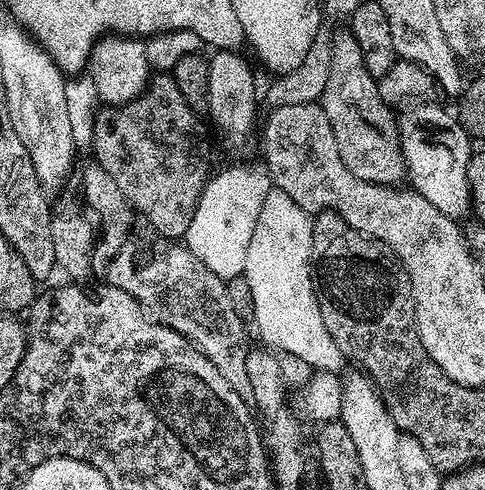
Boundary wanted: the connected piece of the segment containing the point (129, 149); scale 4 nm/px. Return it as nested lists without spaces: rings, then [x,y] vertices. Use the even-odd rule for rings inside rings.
[[[169,73],[154,74],[142,95],[118,107],[102,106],[94,117],[92,158],[119,185],[130,208],[137,215],[141,214],[165,241],[177,241],[185,236],[195,217],[199,197],[205,192],[205,184],[211,178],[210,132],[206,124],[201,124],[197,119],[200,119],[198,112],[192,111],[187,101],[183,101],[183,93],[179,93],[179,85],[175,85]]]

